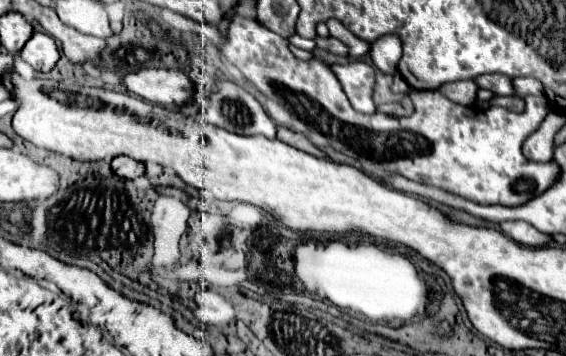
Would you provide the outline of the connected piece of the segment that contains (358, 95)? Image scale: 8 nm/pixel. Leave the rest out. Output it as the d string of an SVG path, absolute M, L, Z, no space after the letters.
M353 61L347 65L331 65L331 69L341 81L351 105L359 113L375 113L375 103L373 103L375 71L373 67L363 61Z

